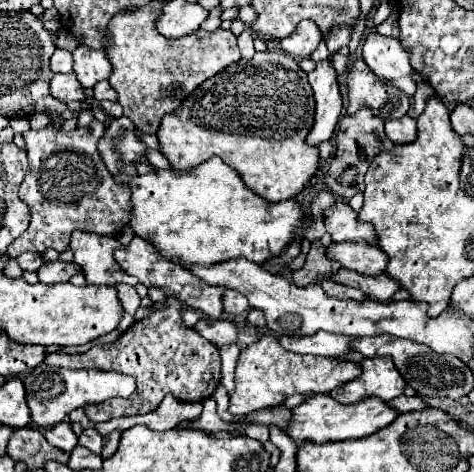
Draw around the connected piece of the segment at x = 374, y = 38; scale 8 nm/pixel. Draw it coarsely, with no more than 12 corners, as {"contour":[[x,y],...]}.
{"contour":[[381,34],[363,40],[365,64],[379,78],[417,74],[411,52]]}

